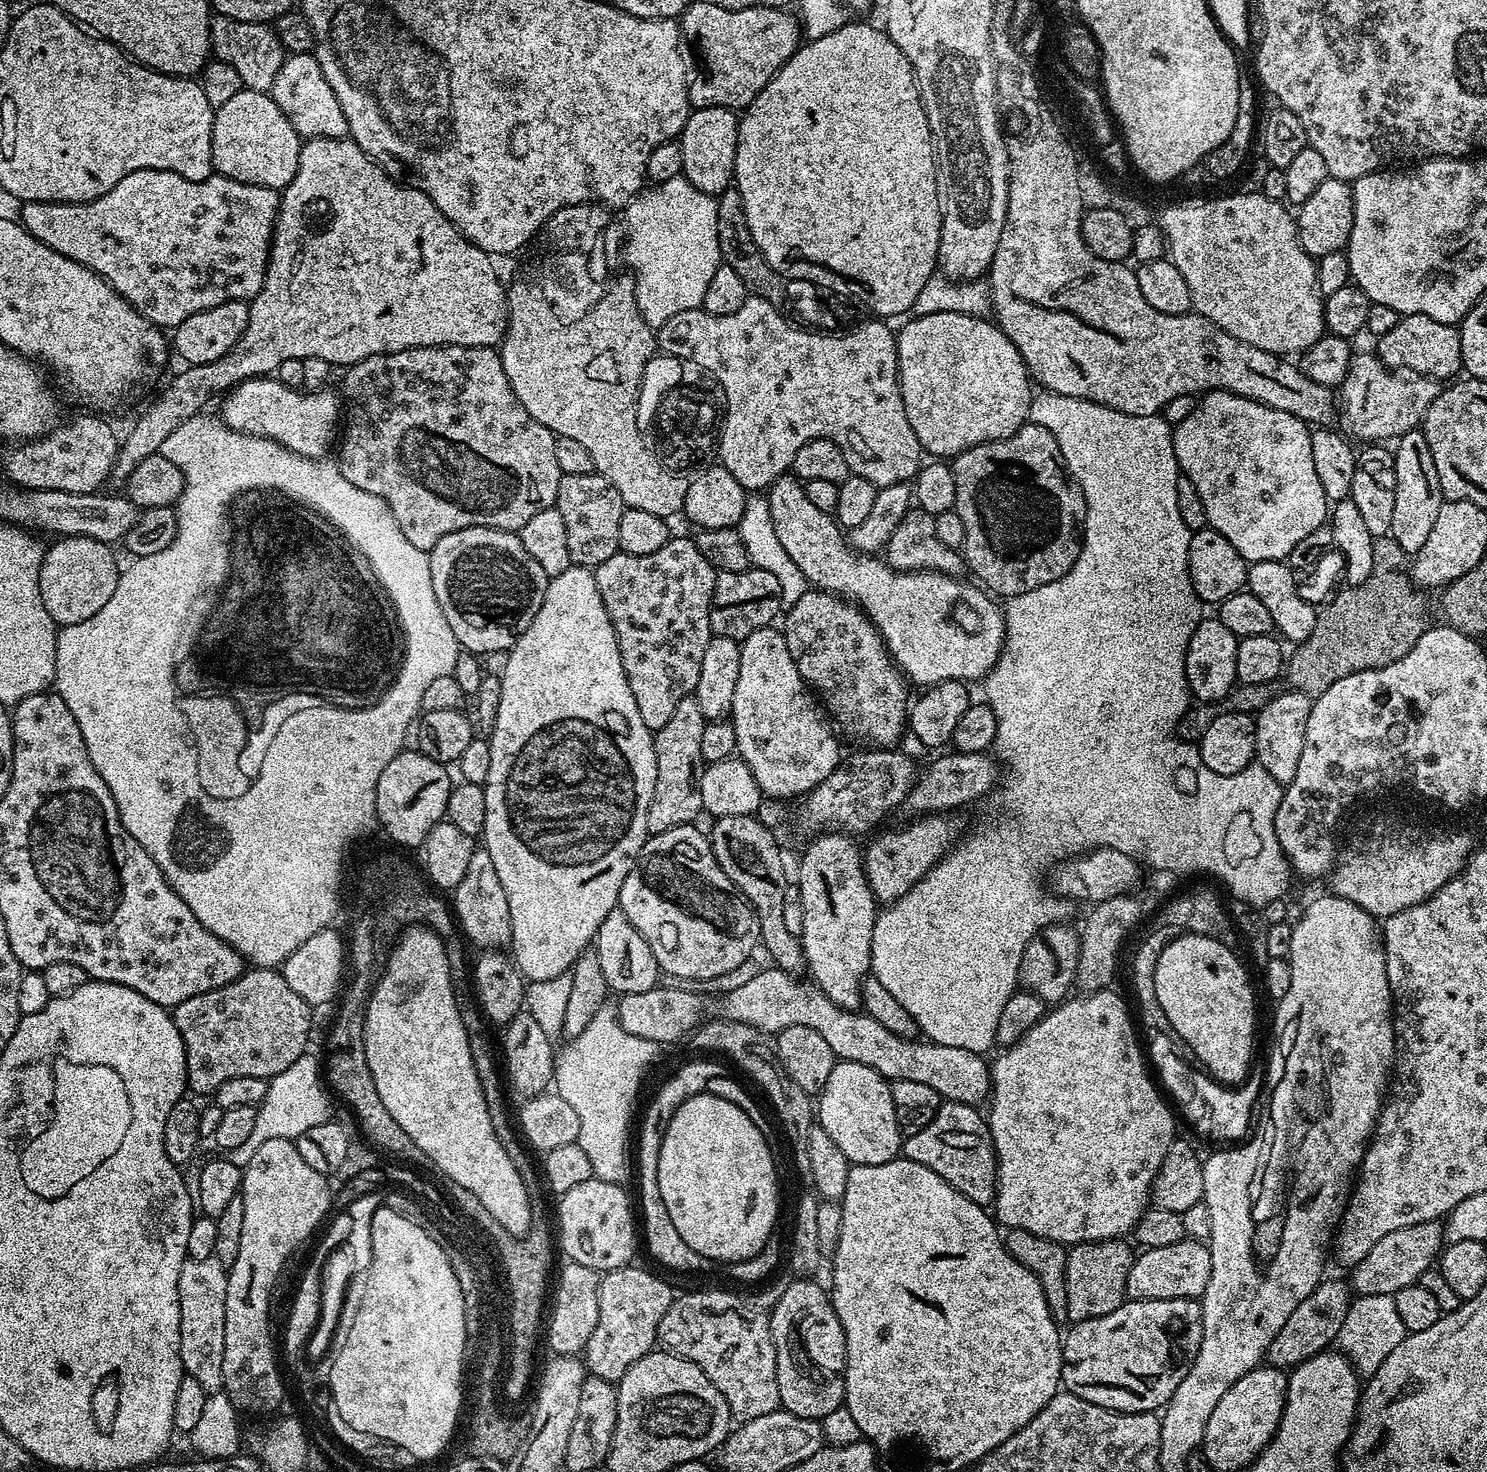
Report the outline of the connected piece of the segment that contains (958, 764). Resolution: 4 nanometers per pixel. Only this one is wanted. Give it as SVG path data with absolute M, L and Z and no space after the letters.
M949 751L949 756L940 756L928 769L921 771L916 777L914 786L908 792L902 805L903 811L908 811L916 816L927 816L929 814L948 814L951 808L960 808L963 804L972 804L975 800L983 801L985 797L996 791L1002 780L1002 768L995 755L988 752L975 752L966 754L965 752Z

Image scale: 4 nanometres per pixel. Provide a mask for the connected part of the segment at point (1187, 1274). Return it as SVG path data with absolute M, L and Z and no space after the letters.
M1185 1238L1174 1246L1144 1248L1133 1259L1130 1278L1126 1278L1126 1297L1130 1300L1196 1300L1210 1282L1210 1250L1203 1240Z

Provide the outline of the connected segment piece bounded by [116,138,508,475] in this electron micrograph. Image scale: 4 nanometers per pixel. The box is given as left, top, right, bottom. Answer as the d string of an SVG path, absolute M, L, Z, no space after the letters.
M314 138L304 140L300 146L298 154L298 170L294 178L280 192L280 209L276 215L276 225L272 231L272 249L268 255L268 269L266 278L262 282L262 290L248 304L248 321L246 330L242 330L242 338L234 342L234 346L222 358L218 358L209 364L194 364L185 367L185 372L180 372L156 397L152 400L152 405L137 418L132 424L132 429L128 433L123 433L120 440L120 448L116 451L116 461L122 464L122 468L133 475L134 470L138 470L139 464L146 462L146 458L159 453L162 442L182 426L191 416L199 416L205 411L204 408L216 395L227 394L243 380L253 378L268 378L280 372L282 362L287 360L325 360L328 364L344 364L351 366L362 362L371 356L386 354L387 352L397 352L407 348L440 348L444 344L454 346L474 346L475 348L491 348L499 345L504 339L504 331L508 328L508 297L506 295L505 281L500 281L500 276L496 273L493 257L487 252L483 252L477 244L466 239L458 229L448 221L430 202L426 194L419 192L417 188L409 188L393 180L380 165L374 163L371 158L350 138L335 140L334 138Z

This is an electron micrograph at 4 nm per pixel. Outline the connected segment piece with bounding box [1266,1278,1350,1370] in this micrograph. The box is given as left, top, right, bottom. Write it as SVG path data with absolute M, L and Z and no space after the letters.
M1321 1279L1320 1284L1294 1309L1294 1314L1286 1318L1286 1326L1278 1330L1274 1342L1266 1349L1266 1360L1271 1367L1281 1370L1291 1370L1312 1356L1331 1349L1337 1339L1342 1322L1347 1316L1350 1305L1350 1288L1340 1280Z

